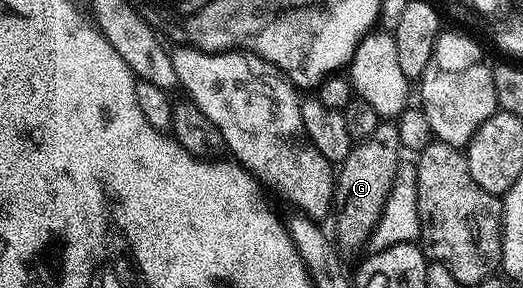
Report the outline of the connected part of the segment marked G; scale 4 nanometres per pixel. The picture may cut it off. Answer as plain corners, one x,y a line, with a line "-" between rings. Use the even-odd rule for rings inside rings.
381,121
378,128
374,128
374,136
370,136
364,142
356,142
352,147
350,156
346,156
344,162
339,163
335,171
336,192
334,195
334,219
336,218
336,234
334,242
341,251
356,250
363,247
371,238
382,212
386,208
386,200
392,191
394,176
398,172
402,161
402,147
398,140
398,128
395,121

